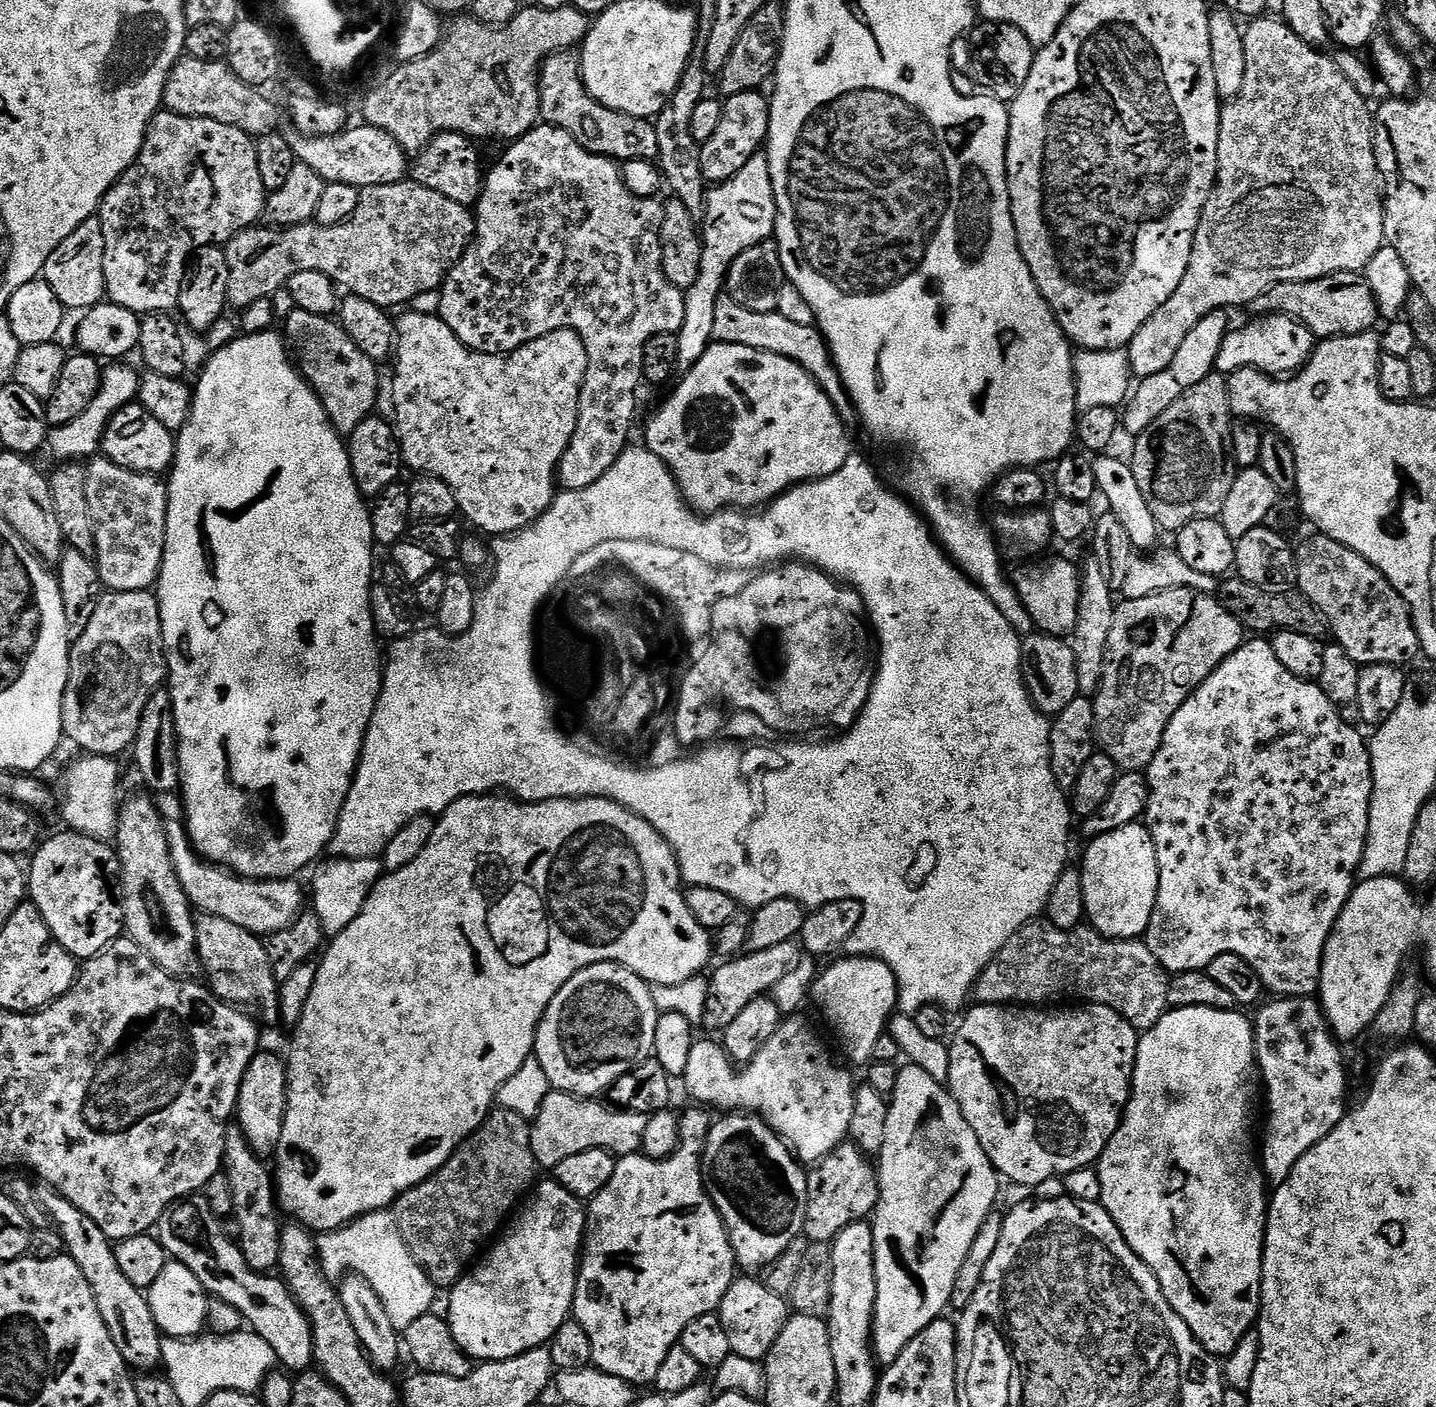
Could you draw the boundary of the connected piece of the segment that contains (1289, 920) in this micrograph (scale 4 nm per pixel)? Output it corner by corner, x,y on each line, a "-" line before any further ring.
1264,638
1249,639
1241,648
1234,650
1234,654
1227,656
1218,666
1218,670
1214,670
1214,674
1210,674
1210,678
1206,678
1206,682
1202,682
1197,686
1192,697
1178,710
1178,714
1174,714
1174,718
1170,718
1170,726
1166,726
1164,740
1160,744
1160,749
1154,754
1150,766
1146,769
1148,804
1145,806
1142,817
1142,823
1147,828
1150,838
1154,842
1154,850
1158,854
1158,866
1160,867
1160,873
1158,874
1158,898
1154,902
1154,914
1150,914
1150,926
1144,931
1142,939
1144,945
1150,950
1150,954
1154,954
1154,958
1158,958
1158,962
1164,967
1165,972
1169,974
1203,972
1208,969
1210,962
1214,962
1214,958
1218,958
1218,954
1238,954
1238,958
1246,958
1246,962
1250,962
1250,966
1254,966
1255,972
1258,973
1258,978
1262,978
1265,989
1277,997
1315,997
1319,993
1322,954
1326,950
1326,942
1330,938
1336,919
1342,914
1350,894
1356,889
1360,871
1360,859
1362,858
1362,850
1366,846
1368,827
1370,826
1372,763
1368,753
1368,740
1365,737
1360,737
1359,730
1361,731
1359,727
1346,723
1340,717
1340,710
1332,705
1330,698
1326,698
1326,694
1320,689
1319,683
1294,678
1294,674
1290,674
1290,670
1286,670
1286,666
1282,666
1282,662
1278,662
1278,654
1274,654
1271,643

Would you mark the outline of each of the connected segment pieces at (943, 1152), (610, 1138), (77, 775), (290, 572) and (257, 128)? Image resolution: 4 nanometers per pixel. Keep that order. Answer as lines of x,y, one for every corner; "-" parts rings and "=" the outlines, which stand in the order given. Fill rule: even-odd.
909,1062
900,1068
898,1086
894,1086
888,1100
886,1142
878,1153
878,1175
880,1201
870,1220
876,1263
872,1350
875,1359
887,1366
930,1322
941,1319
947,1313
944,1311
949,1311
954,1278
958,1278
958,1270
962,1270
962,1262
966,1262
966,1254
970,1254
982,1222
997,1207
996,1196
998,1200
1002,1180
949,1089
=
549,1091
546,1102
542,1102
542,1110
538,1110
536,1119
531,1121
530,1146
541,1169
554,1170
558,1162
582,1154
582,1150
606,1150
617,1158
640,1152
648,1117
600,1102
596,1098
573,1096
571,1092
=
84,754
68,768
64,776
64,797
59,797
58,808
69,829
92,836
96,840
111,841
116,834
120,817
120,768
111,756
=
275,331
259,332
253,336
244,334
237,338
233,344
226,345
208,359
208,364
203,372
199,373
194,384
194,397
192,399
192,413
186,426
176,436
176,457
167,477
168,486
168,521
166,522
166,550
164,561
160,567
158,581
158,599
160,602
160,621
164,635
164,652
168,655
168,678
172,701
174,702
174,718
176,719
176,737
178,738
178,758
180,759
180,787
184,792
184,816
188,830
188,839
192,847
204,857
205,860
231,868
238,876
246,876
249,880
287,880
295,877
304,867
315,865
325,855
328,844
332,841
334,830
338,826
338,818
342,814
342,806
350,794
352,779
356,777
356,767
360,761
360,751
366,738
366,730
372,721
380,691
384,688
385,665
382,663
382,648
378,643
374,618
370,610
372,597
372,514
366,498
358,490
354,482
354,474
348,457
348,446
345,437
337,432
336,427
330,422
322,402
317,398
316,392
309,386
307,380
300,375
297,365
290,359
289,349
285,341
276,337
=
185,55
172,67
168,81
164,87
163,107
179,116
206,118
214,122
222,122
226,126
234,126
247,132
253,138
265,136
267,132
277,131
282,112
268,96
263,96
261,89
254,84
242,82
238,74
234,74
227,63
207,64
198,58

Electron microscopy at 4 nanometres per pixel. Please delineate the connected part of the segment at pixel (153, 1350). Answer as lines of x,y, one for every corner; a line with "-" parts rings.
45,1187
40,1192
40,1203
48,1211
49,1221
62,1238
64,1252
71,1256
74,1262
78,1262
78,1268
82,1270
82,1274
86,1274
86,1282
90,1282
90,1288
94,1290
106,1328
110,1330
114,1344
118,1346
129,1369
139,1370
144,1374
155,1373
164,1363
162,1350
165,1337
158,1322
154,1322
147,1295
138,1286
134,1286
134,1282
130,1282
126,1274
122,1274
122,1266
118,1266
113,1241
108,1240
106,1234
102,1234
102,1229
98,1222
94,1222
94,1218
82,1214
78,1206
71,1204
53,1188

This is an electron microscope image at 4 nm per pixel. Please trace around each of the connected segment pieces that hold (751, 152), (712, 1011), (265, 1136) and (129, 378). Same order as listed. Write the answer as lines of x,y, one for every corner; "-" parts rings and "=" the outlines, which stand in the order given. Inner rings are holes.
763,91
743,92
727,97
723,101
722,122
718,130
700,146
702,174
709,185
715,186
734,178
750,158
754,158
765,147
770,126
770,100
=
796,940
782,942
782,946
773,946
771,950
758,950
757,952
744,952
739,956
725,959
724,964
708,980
708,993
706,994
706,1010
704,1011
703,1027
723,1030
742,1014
742,1009
750,1006
754,998
769,995
790,970
800,961
802,948
=
261,1050
250,1062
238,1090
238,1102
234,1113
235,1123
242,1130
254,1154
265,1158
275,1157
278,1142
282,1142
282,1126
288,1105
288,1069
285,1061
272,1052
=
120,362
107,365
101,373
99,393
94,396
89,409
77,417
74,422
66,426
52,428
48,433
48,450
58,458
60,462
78,462
95,457
103,445
105,430
109,421
116,412
120,412
126,405
133,403
140,391
139,371

